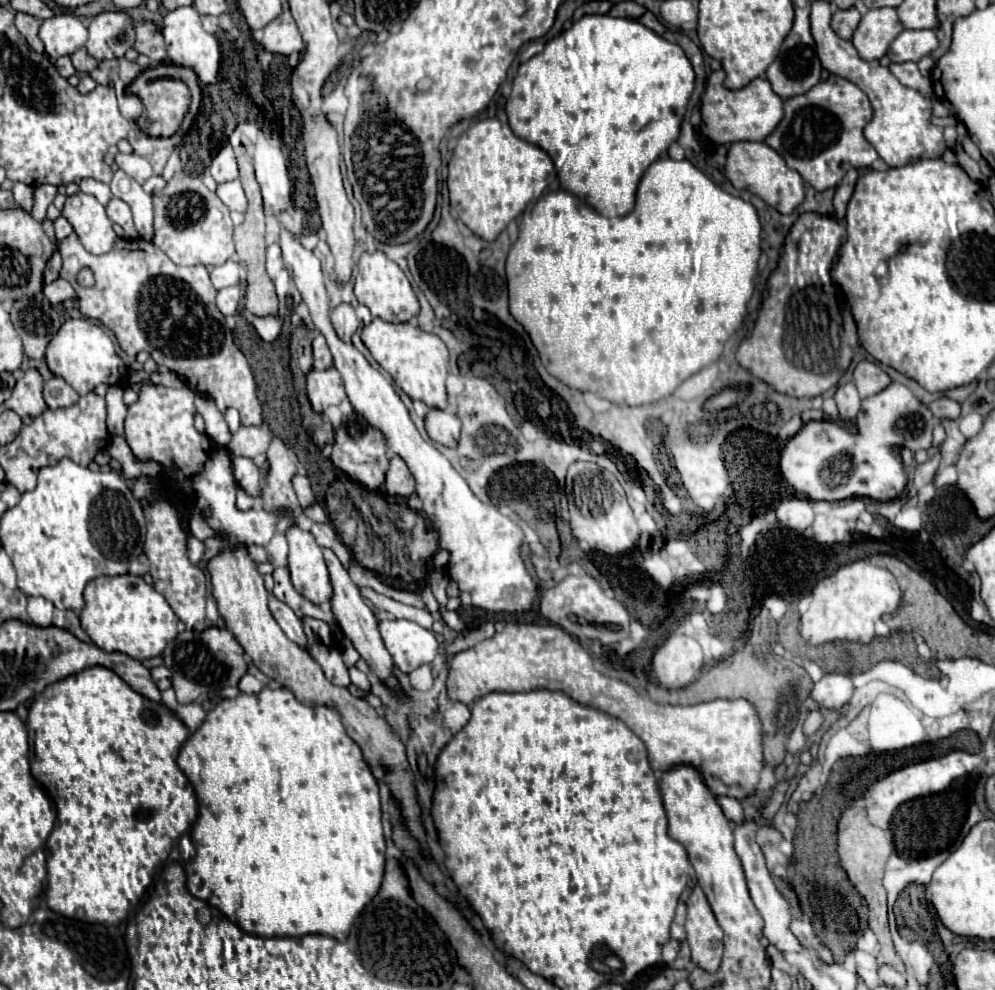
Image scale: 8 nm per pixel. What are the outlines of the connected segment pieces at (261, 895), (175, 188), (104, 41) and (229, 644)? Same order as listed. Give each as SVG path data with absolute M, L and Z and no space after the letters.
M265 687L257 695L239 693L233 699L223 699L217 703L205 717L203 725L183 743L177 763L191 779L197 803L199 803L199 817L191 829L191 841L197 849L195 859L191 861L187 871L187 887L197 897L207 901L209 905L217 907L221 913L227 915L229 921L239 925L243 931L259 937L303 937L307 933L321 933L335 937L337 941L345 941L349 929L357 915L365 909L365 905L377 895L383 879L385 869L385 835L381 825L381 795L379 785L363 759L359 745L347 735L345 727L341 725L341 715L335 709L325 705L307 707L295 699L295 695L285 689L271 689Z
M179 171L179 173L175 173L175 177L167 183L167 187L163 191L153 195L153 207L155 207L155 239L153 239L153 245L159 247L163 253L167 253L167 257L177 265L215 267L215 265L223 265L227 261L239 263L241 281L237 287L241 287L241 297L243 293L245 299L247 293L247 263L239 261L239 255L237 255L237 249L235 249L235 230L233 244L233 221L231 221L227 205L213 191L209 191L199 177L191 177L183 171Z
M103 11L89 23L87 51L103 59L123 57L135 45L133 17L125 11Z
M207 627L203 631L185 631L171 641L163 651L165 667L171 671L173 689L181 705L193 703L199 695L219 691L225 687L237 687L239 679L247 673L243 647L237 643L229 629Z

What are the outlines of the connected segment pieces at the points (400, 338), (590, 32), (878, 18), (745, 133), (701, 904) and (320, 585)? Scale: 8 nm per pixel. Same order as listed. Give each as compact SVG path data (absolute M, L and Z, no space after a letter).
M373 319L369 325L363 327L361 339L371 351L373 359L393 377L393 381L403 389L403 393L407 393L411 399L423 401L433 409L447 407L445 379L449 373L449 351L437 335L425 333L411 323L395 325L381 319Z
M583 15L579 21L573 23L573 27L569 31L563 31L559 37L551 39L539 55L531 57L527 63L523 63L519 67L519 71L513 79L513 91L511 91L511 97L507 99L505 111L509 117L509 127L513 129L513 133L517 137L545 149L549 153L549 157L553 157L553 163L557 165L557 175L563 189L567 185L567 189L571 193L575 193L581 201L585 201L587 205L591 205L605 217L621 217L633 209L637 185L639 185L639 179L645 173L645 169L655 159L659 159L673 141L677 141L681 121L683 121L683 115L687 111L687 103L689 103L689 97L693 91L693 83L695 83L695 73L693 73L691 61L687 59L687 55L683 53L683 49L677 43L671 43L671 41L659 37L655 31L651 31L649 27L645 27L643 23L639 23L635 19L621 19L621 17L611 17L611 15Z
M893 7L869 9L867 15L861 17L861 23L853 35L853 45L865 61L881 59L901 31L905 31L905 27Z
M723 69L713 71L709 75L701 107L701 117L703 117L701 133L721 145L735 141L765 141L783 119L785 101L771 89L771 83L765 77L757 77L747 87L737 91L725 89L723 79L725 79Z
M699 885L687 899L685 933L693 963L707 973L715 973L721 967L723 957L723 931Z
M293 525L287 529L287 541L293 587L315 605L331 601L333 587L323 561L323 549L317 545L315 537Z

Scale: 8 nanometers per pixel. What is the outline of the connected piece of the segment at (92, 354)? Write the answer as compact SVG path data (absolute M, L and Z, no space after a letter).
M69 319L63 323L59 333L53 337L49 343L49 349L45 353L47 365L53 375L63 377L79 395L87 395L95 385L107 383L107 385L117 385L127 367L123 359L117 355L117 349L107 335L107 331L87 319Z

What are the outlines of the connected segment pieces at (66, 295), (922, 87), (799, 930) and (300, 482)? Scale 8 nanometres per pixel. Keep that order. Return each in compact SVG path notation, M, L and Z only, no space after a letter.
M59 277L57 281L45 285L45 287L43 287L43 295L45 295L53 305L55 305L55 303L63 303L63 301L67 301L67 299L77 301L77 293L75 293L75 289L71 287L71 283L65 281L65 279L61 279L61 277Z
M891 63L889 65L889 71L905 85L905 87L911 87L911 89L917 89L921 91L925 97L931 97L933 89L931 89L931 81L925 79L917 65L915 63Z
M799 919L791 923L791 933L805 945L805 947L813 947L815 945L815 933L813 927L807 919Z
M295 475L293 477L293 489L297 493L297 499L299 499L301 507L307 507L307 505L311 505L315 501L307 475Z

